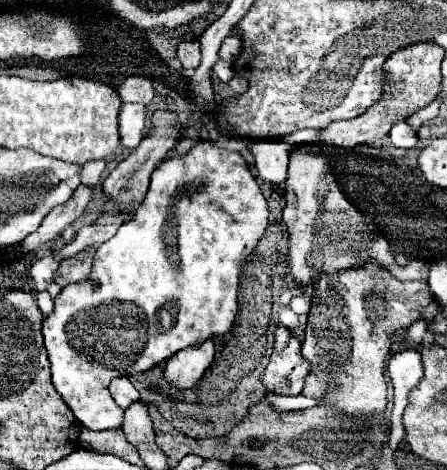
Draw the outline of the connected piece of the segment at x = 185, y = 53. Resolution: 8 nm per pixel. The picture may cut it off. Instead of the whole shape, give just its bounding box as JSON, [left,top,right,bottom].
[177,40,201,70]

